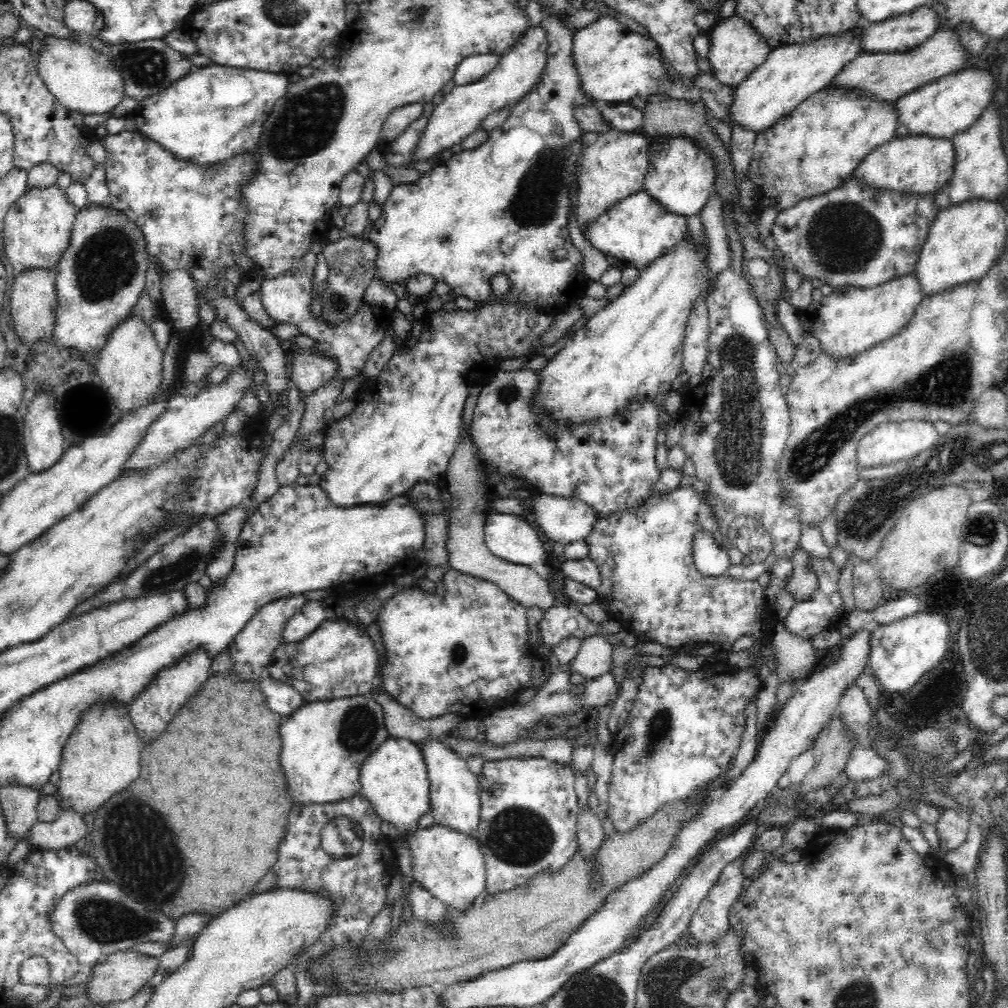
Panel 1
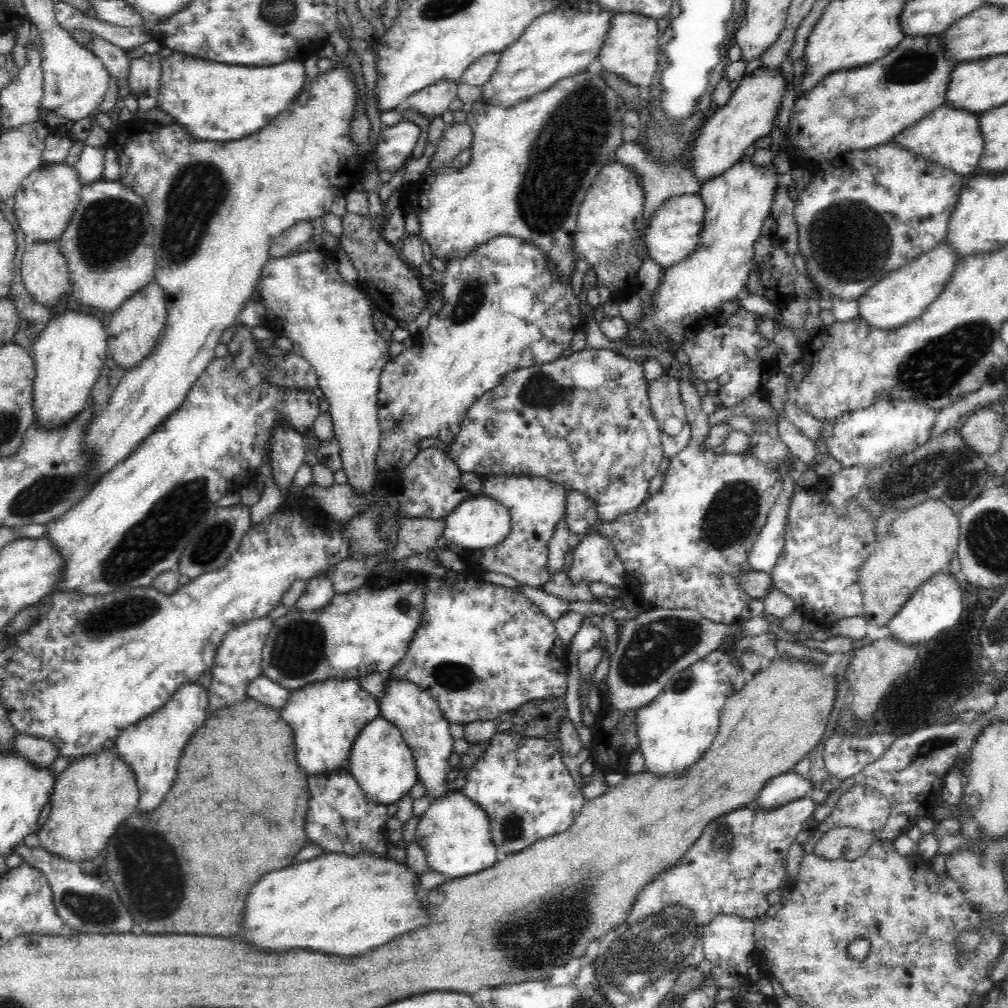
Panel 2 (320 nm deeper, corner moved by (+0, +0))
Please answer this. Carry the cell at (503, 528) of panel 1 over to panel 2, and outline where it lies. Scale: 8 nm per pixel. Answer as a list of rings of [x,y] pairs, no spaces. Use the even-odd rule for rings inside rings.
[[[484,494],[471,495],[462,500],[448,517],[444,519],[442,536],[446,538],[446,549],[462,555],[465,551],[478,551],[496,547],[510,532],[511,517],[509,509],[498,500]]]

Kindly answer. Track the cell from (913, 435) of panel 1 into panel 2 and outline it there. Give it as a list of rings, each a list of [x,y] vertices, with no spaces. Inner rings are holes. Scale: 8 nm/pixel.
[[[878,395],[868,408],[858,408],[856,411],[845,411],[831,422],[820,421],[820,431],[827,442],[827,450],[842,467],[860,466],[866,473],[870,467],[879,467],[890,457],[905,455],[928,441],[930,430],[934,426],[937,410],[926,404],[917,402],[902,402],[899,399],[888,399],[887,395]]]

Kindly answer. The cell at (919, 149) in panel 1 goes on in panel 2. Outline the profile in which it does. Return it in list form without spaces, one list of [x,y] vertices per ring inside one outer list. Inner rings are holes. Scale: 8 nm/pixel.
[[[945,103],[928,113],[922,120],[898,133],[893,141],[903,150],[919,158],[938,163],[947,170],[964,176],[976,176],[983,151],[983,134],[979,130],[978,112],[947,106]]]

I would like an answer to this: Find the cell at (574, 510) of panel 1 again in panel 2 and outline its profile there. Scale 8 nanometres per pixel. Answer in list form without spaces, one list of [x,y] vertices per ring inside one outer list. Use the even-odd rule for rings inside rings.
[[[480,476],[479,494],[488,495],[509,509],[510,532],[496,547],[473,551],[472,555],[468,555],[468,551],[463,552],[464,562],[468,565],[478,564],[482,570],[506,574],[519,584],[543,588],[552,576],[547,567],[549,542],[553,538],[554,527],[566,515],[565,491],[563,486],[543,476]]]

